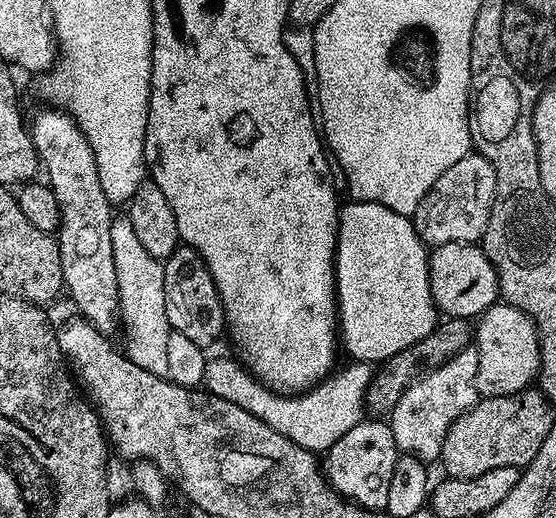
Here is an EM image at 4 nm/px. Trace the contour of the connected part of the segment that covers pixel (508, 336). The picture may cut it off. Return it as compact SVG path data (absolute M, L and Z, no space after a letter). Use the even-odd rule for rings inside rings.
M497 301L477 318L475 327L474 345L479 353L477 394L488 398L517 395L527 390L537 380L540 372L540 336L535 320L517 307Z

